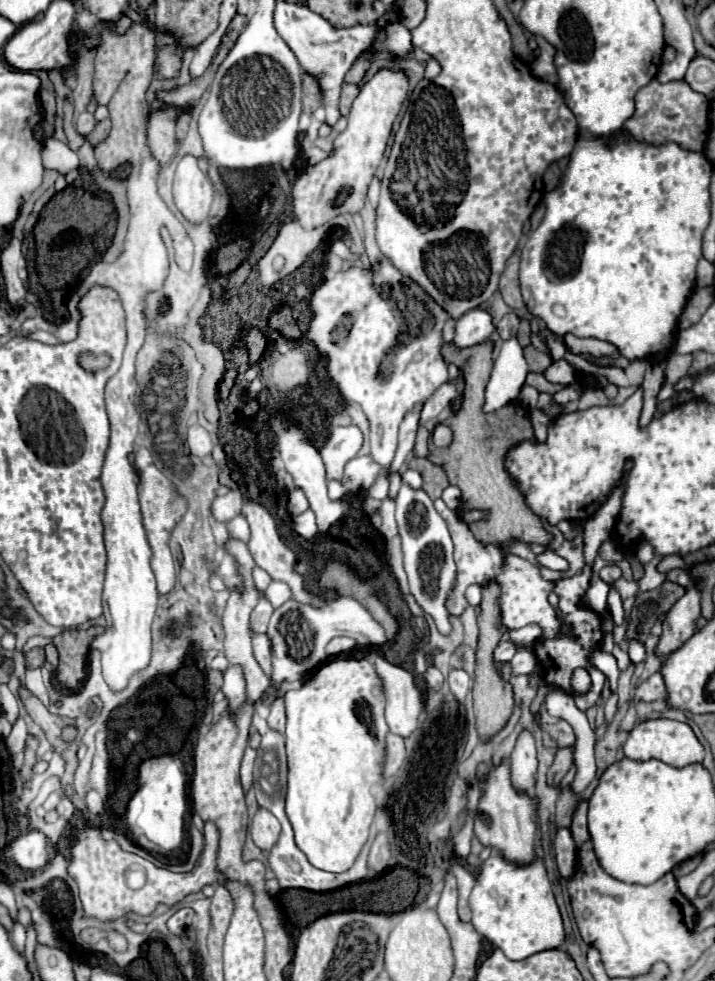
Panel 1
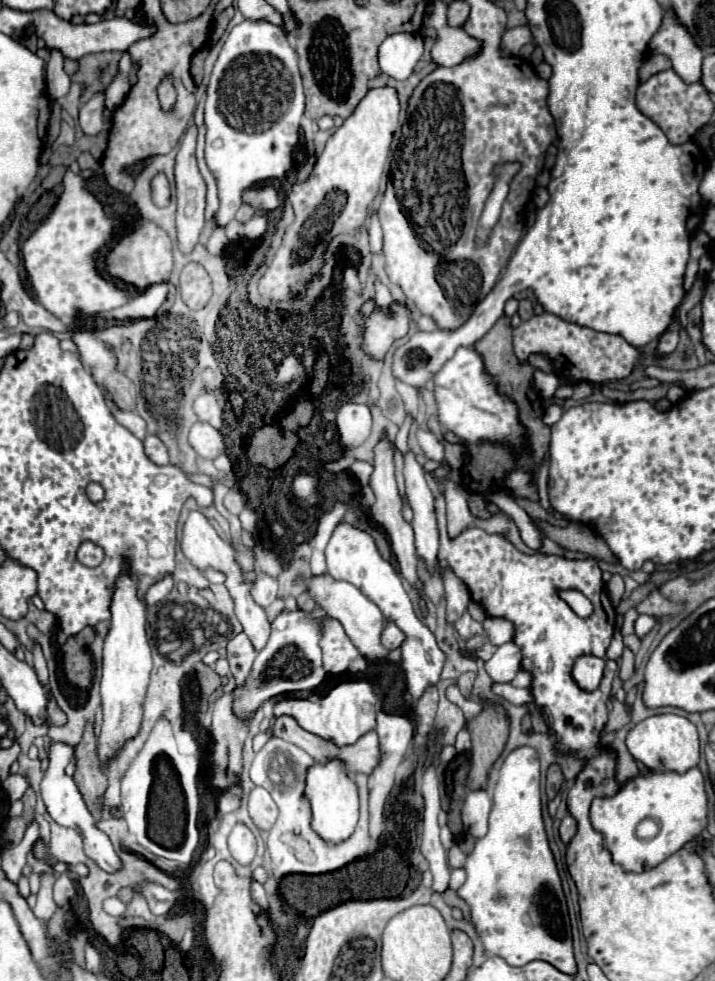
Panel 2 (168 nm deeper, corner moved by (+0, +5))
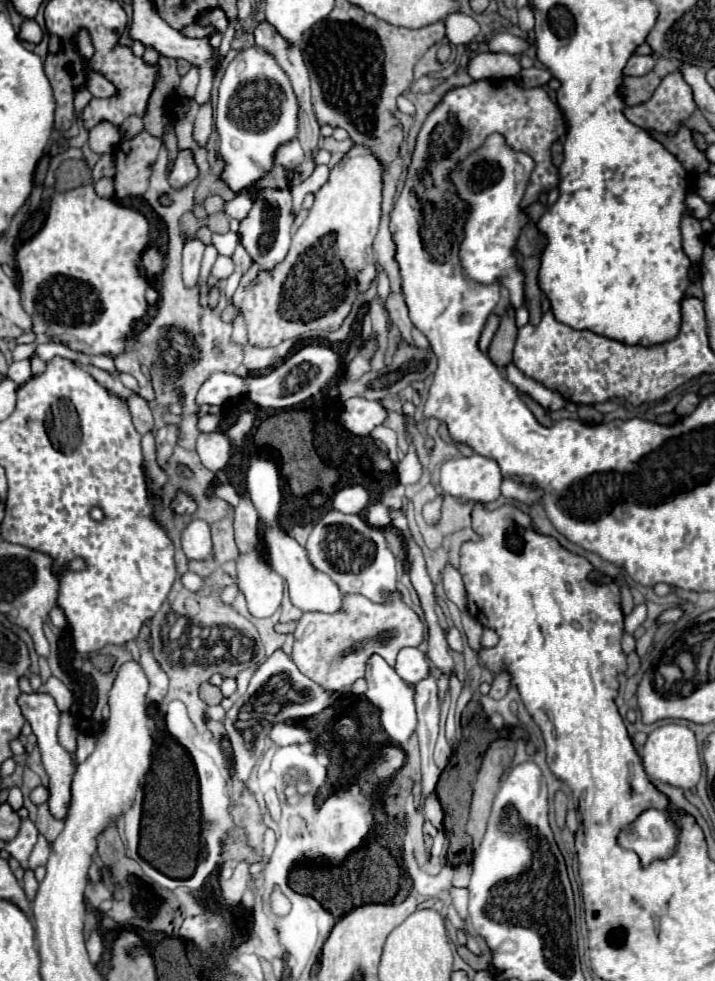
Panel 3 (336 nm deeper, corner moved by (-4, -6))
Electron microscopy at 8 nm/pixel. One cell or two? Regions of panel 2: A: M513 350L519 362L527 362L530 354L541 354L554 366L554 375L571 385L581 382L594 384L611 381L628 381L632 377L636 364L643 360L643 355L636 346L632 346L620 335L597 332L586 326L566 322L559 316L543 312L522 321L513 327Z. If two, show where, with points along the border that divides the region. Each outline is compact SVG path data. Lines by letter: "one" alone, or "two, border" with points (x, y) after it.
A: one

